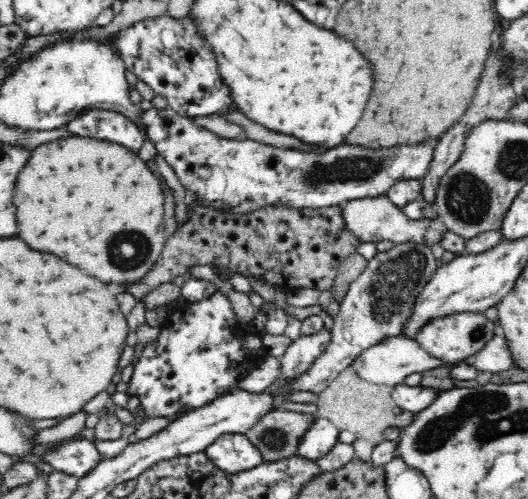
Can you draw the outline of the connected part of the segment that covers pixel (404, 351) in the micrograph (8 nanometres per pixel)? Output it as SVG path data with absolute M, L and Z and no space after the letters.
M388 337L380 343L369 347L364 350L350 365L354 368L354 371L366 381L371 381L378 385L388 385L396 387L397 385L404 384L404 379L412 373L422 373L428 370L436 368L448 368L456 367L459 363L448 363L440 359L436 359L433 355L430 355L427 351L424 351L419 344L412 339L406 337Z

